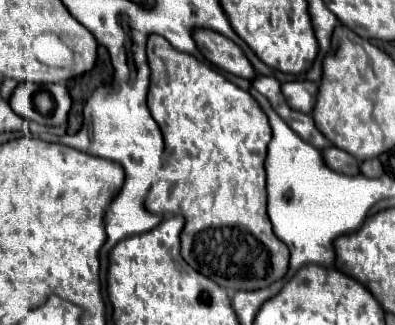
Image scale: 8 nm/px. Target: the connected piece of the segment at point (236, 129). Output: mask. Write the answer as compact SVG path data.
M151 35L147 59L153 73L149 109L165 137L165 167L149 191L147 207L152 213L183 215L187 225L181 233L181 257L199 273L229 291L263 289L285 277L289 249L275 237L267 217L265 157L271 141L271 125L259 103L243 89L225 79L217 69L181 53L161 35Z

